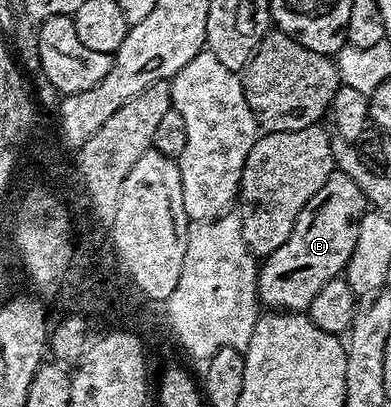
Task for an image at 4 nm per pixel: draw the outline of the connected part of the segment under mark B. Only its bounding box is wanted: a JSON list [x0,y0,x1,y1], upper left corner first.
[258,170,367,313]

